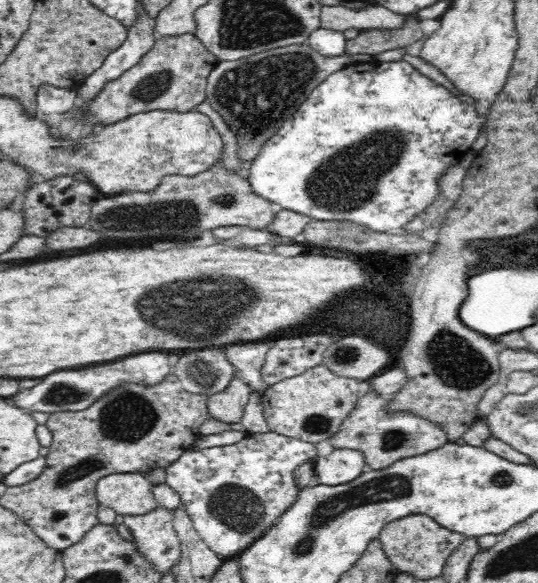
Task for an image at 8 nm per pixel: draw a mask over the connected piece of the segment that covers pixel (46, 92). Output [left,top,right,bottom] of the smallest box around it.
[37,84,78,117]

